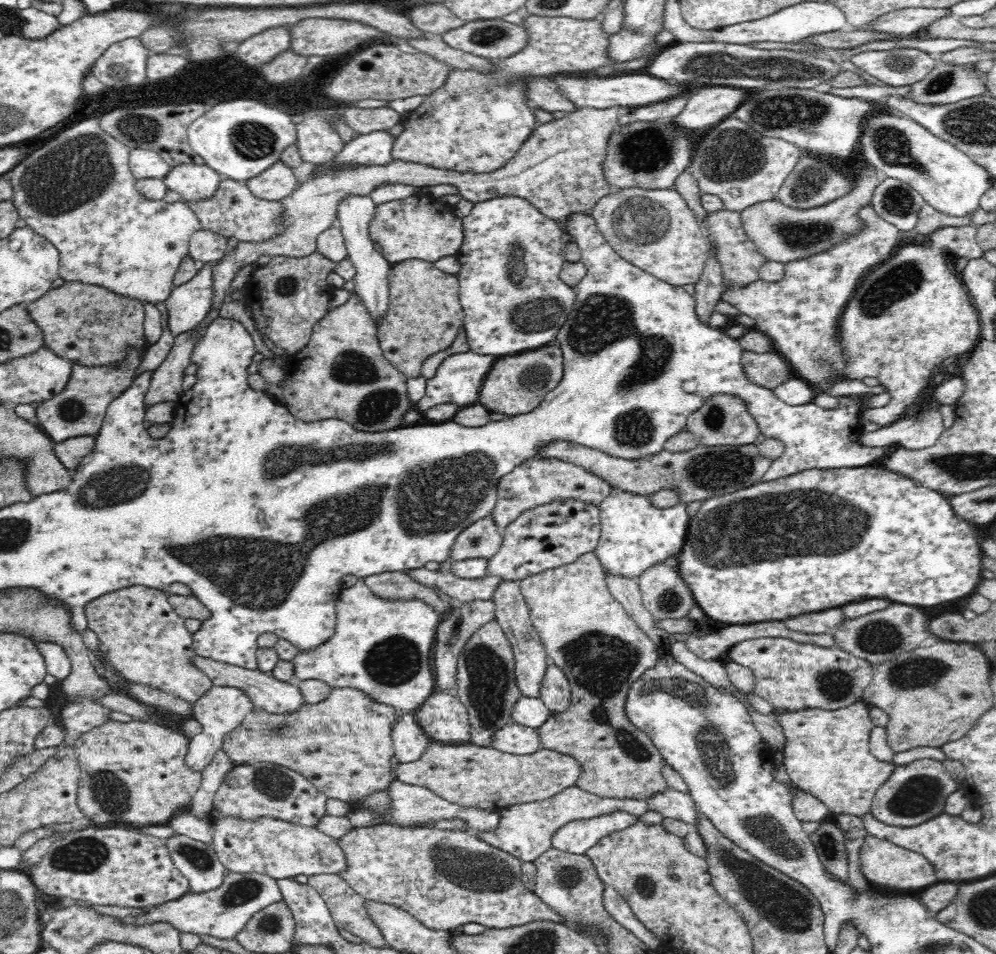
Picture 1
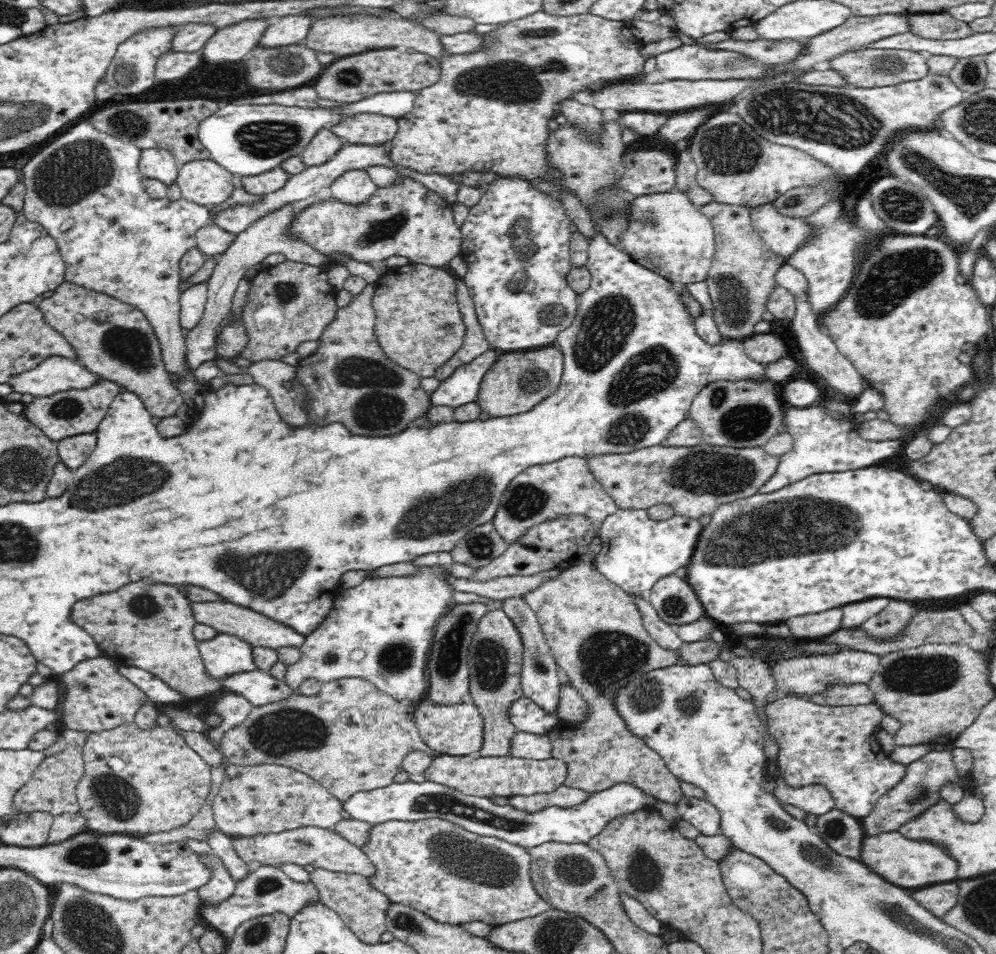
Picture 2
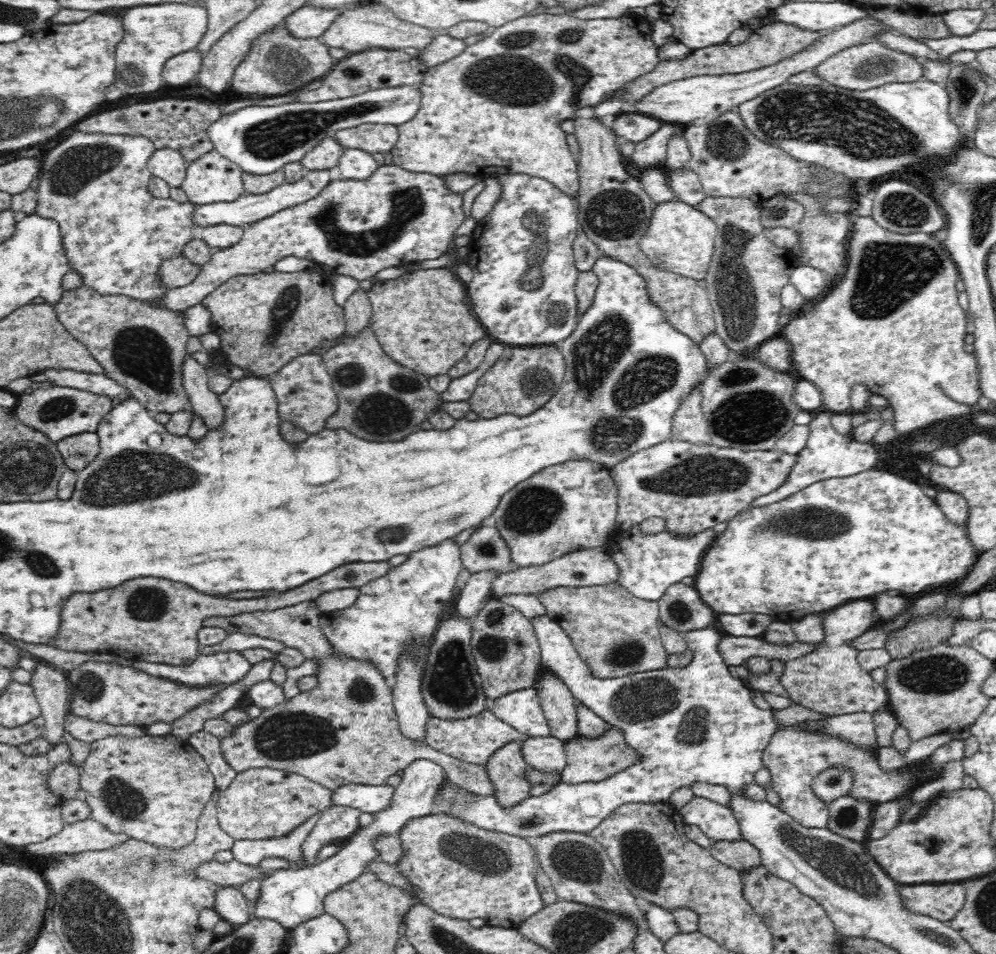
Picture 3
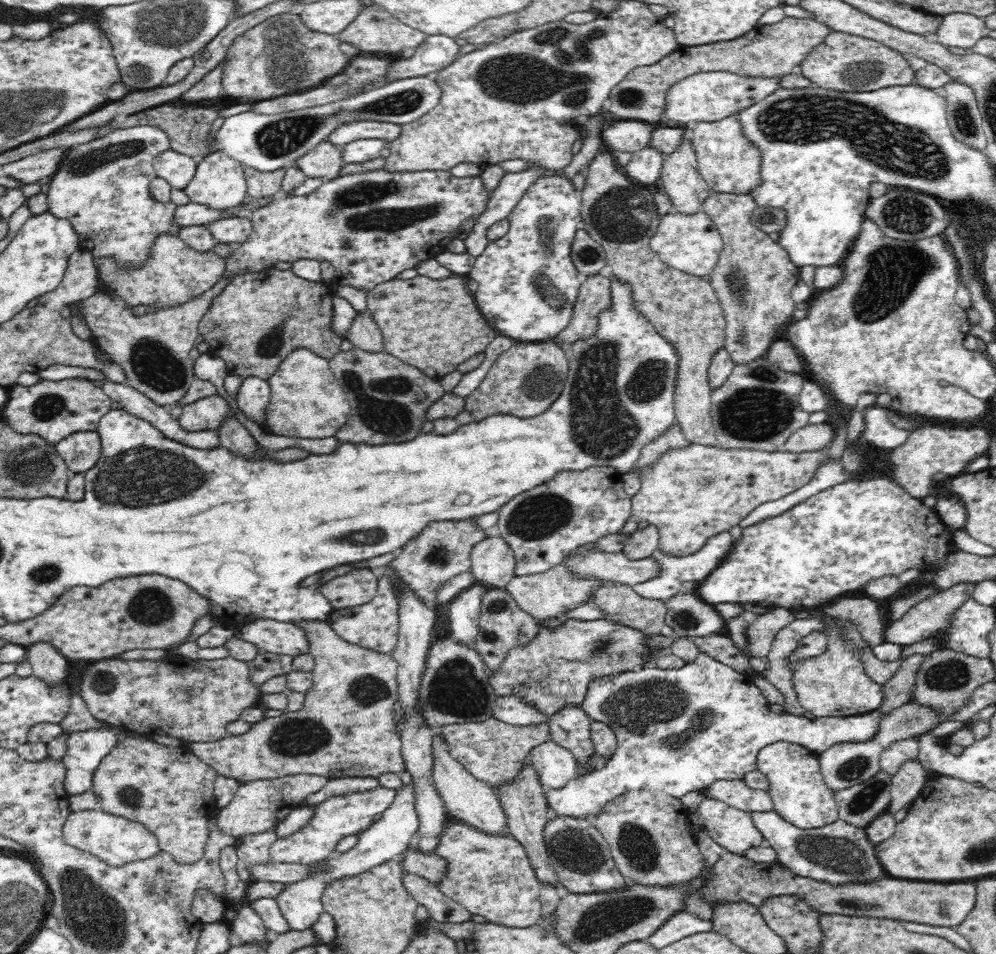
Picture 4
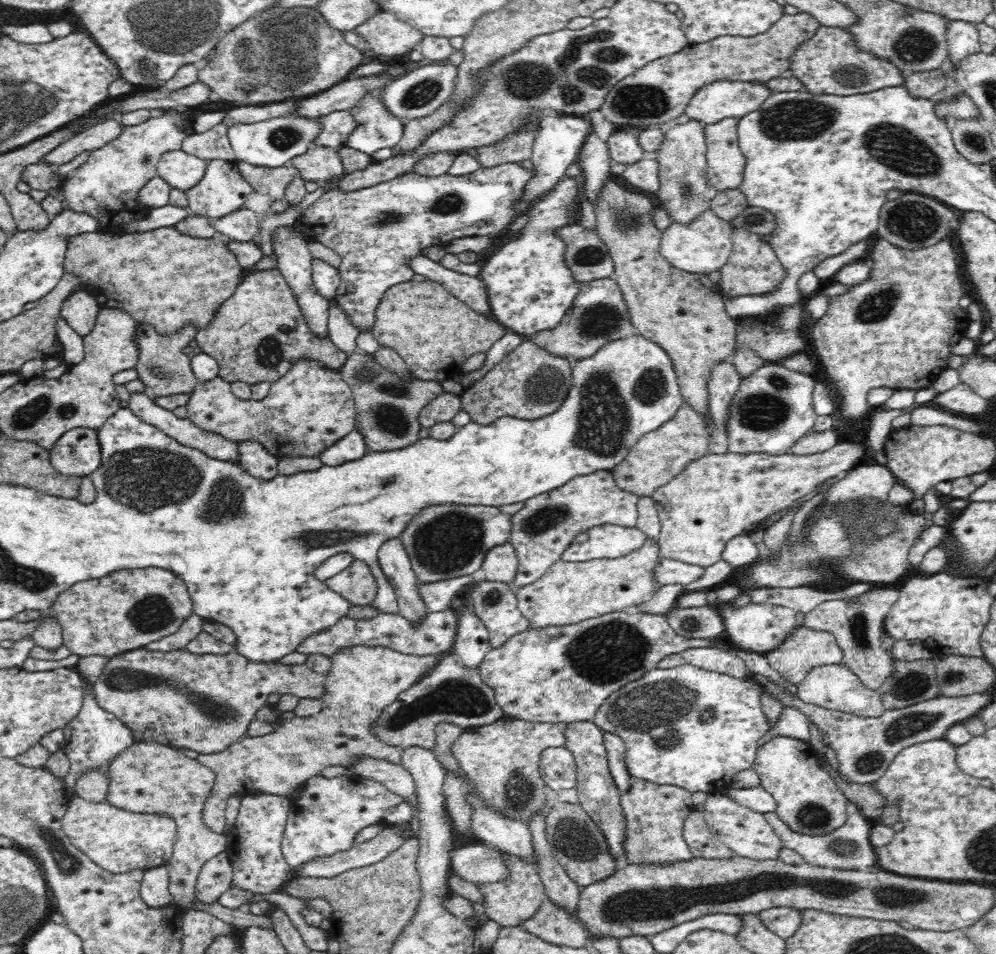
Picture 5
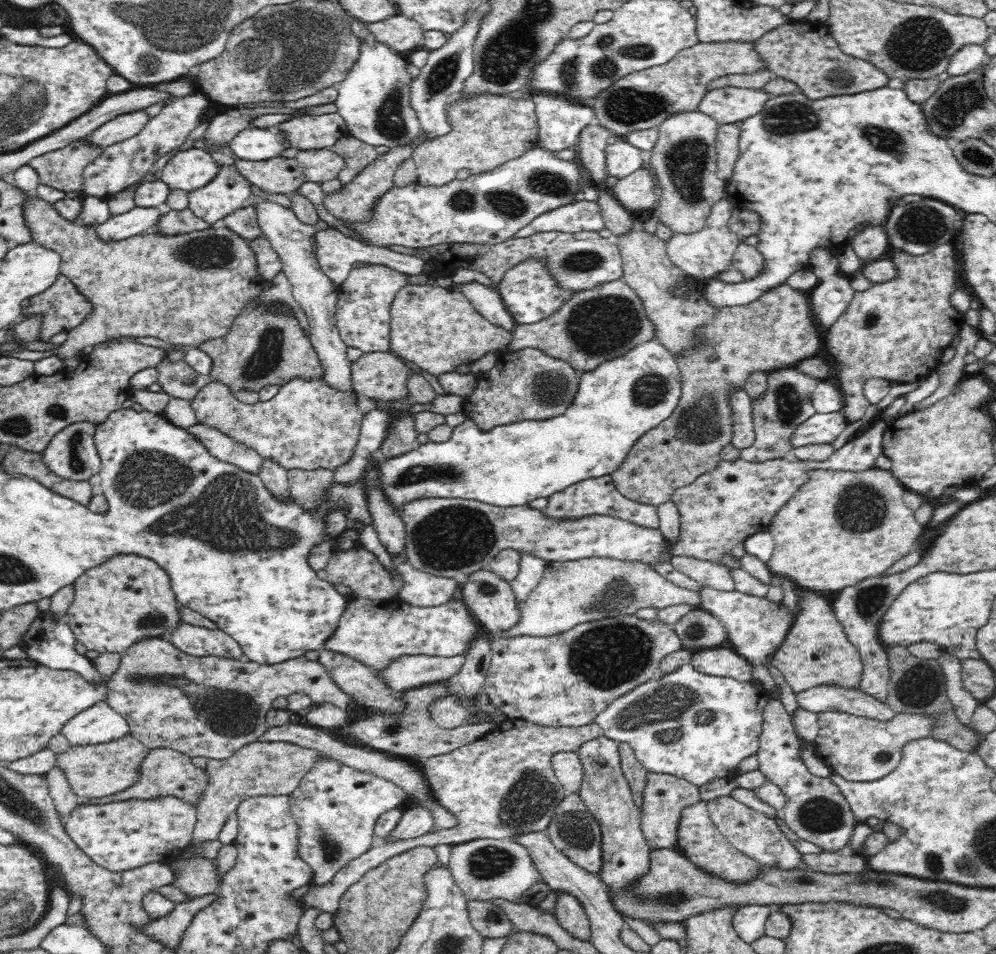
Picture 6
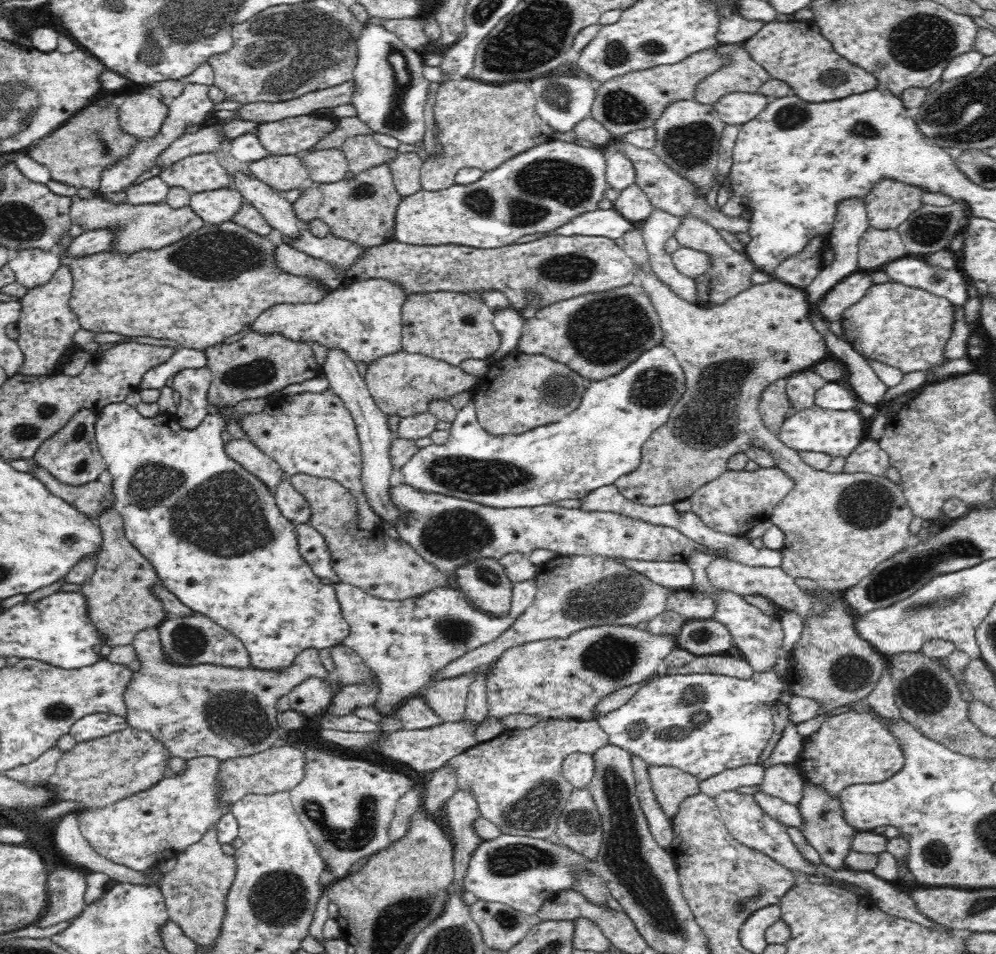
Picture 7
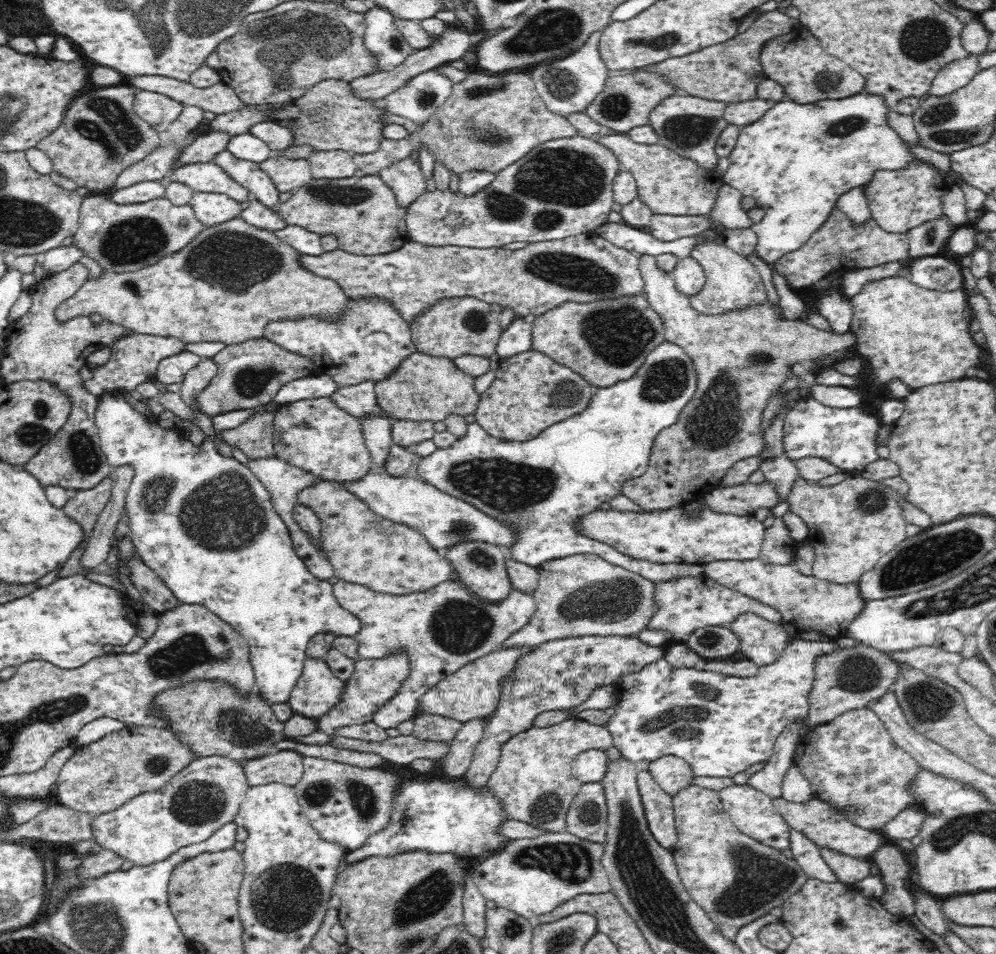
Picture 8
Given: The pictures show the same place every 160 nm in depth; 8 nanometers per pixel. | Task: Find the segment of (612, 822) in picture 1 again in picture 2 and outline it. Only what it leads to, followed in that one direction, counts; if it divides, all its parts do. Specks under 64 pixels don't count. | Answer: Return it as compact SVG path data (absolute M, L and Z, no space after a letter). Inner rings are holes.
M409 780L402 783L393 782L390 786L379 789L356 792L341 804L343 810L348 812L352 819L373 825L391 820L442 818L482 837L496 837L512 844L532 848L544 842L588 843L590 838L600 834L604 826L614 818L622 814L630 814L640 808L652 807L656 801L658 800L655 796L635 788L631 782L618 782L606 790L590 792L588 798L584 798L584 802L580 804L574 806L552 804L529 812L529 810L518 810L509 802L494 803L492 798L464 794L458 789L437 782L417 783Z

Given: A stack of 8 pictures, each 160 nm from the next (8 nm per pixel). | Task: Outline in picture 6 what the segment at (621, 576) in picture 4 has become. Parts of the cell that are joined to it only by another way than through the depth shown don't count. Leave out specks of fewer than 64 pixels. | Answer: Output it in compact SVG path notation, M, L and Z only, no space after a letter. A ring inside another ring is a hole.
M675 556L674 568L682 574L687 574L700 585L716 588L718 591L736 591L732 570L722 562L700 560L694 557Z

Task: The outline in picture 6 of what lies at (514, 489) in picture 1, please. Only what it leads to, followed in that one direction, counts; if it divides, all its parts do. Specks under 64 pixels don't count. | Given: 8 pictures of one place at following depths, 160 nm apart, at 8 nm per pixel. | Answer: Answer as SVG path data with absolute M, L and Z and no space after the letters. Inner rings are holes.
M611 475L591 478L553 494L549 497L548 507L543 512L553 518L580 518L592 514L606 514L648 528L658 528L660 524L657 506L634 502L626 498L616 488ZM521 554L519 573L514 581L509 583L517 604L528 602L528 598L542 580L547 563L547 561L531 554Z

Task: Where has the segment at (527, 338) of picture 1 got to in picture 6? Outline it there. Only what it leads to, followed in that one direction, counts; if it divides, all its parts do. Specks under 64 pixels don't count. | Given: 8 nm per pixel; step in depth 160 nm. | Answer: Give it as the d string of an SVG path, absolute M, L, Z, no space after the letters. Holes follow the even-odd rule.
M532 259L513 266L496 289L517 324L532 324L544 320L573 296L572 291L556 286L556 281L552 279L546 267L542 267L540 261L532 261Z

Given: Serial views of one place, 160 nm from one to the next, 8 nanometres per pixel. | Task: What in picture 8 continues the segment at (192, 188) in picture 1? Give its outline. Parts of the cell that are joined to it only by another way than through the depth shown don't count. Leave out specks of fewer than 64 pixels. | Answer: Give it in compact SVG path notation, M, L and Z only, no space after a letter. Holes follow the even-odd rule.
M195 191L190 199L196 218L211 227L241 216L245 204L222 193L205 193Z

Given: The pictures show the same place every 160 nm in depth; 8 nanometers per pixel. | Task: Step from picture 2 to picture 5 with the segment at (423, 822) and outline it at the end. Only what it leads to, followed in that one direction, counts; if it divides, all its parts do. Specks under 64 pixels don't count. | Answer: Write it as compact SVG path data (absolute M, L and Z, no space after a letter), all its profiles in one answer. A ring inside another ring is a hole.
M508 855L508 867L511 877L506 881L494 884L486 883L478 886L485 894L485 914L503 927L518 926L523 920L528 920L547 899L544 883L535 866L514 855Z

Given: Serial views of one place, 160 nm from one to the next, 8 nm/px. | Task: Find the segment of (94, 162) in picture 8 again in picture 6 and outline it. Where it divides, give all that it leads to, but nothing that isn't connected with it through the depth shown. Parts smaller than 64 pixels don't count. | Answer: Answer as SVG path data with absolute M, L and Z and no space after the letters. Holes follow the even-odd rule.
M88 138L68 144L65 148L33 158L29 165L36 170L40 183L62 192L72 192L84 187L84 170L100 154L104 147L88 143Z

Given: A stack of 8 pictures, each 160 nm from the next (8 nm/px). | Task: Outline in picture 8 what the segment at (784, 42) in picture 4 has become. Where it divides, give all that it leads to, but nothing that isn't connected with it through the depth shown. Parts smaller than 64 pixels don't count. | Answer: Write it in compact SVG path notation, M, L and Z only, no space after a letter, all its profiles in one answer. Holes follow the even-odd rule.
M636 71L625 76L610 77L606 81L604 90L596 96L594 101L584 110L585 114L600 125L616 131L616 133L628 133L638 126L649 125L649 117L652 110L660 105L664 98L679 94L676 87L662 81L658 73L648 71Z

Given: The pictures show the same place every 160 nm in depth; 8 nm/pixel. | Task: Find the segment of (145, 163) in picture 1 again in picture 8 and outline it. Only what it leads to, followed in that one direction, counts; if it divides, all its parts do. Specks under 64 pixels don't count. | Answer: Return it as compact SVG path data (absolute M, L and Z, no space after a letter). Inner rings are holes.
M195 162L182 168L176 168L167 177L168 182L180 182L194 191L227 194L243 204L248 203L249 190L217 166L214 162Z

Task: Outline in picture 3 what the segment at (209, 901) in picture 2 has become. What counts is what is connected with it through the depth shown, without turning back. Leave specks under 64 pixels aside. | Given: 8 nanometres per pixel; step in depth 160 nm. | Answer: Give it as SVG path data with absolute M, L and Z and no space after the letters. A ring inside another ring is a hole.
M222 887L217 890L216 902L213 907L228 921L233 928L246 924L250 919L256 919L252 904L243 895L239 887Z

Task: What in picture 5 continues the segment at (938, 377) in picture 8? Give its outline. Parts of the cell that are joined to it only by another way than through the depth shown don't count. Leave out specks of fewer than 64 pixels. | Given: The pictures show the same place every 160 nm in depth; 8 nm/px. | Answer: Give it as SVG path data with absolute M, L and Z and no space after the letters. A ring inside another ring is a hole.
M868 238L865 240L860 240L860 244L856 246L850 246L848 252L842 254L842 260L846 262L854 263L858 260L864 260L868 262L873 271L869 276L868 280L862 282L862 284L852 287L848 292L842 295L838 295L831 300L828 312L822 317L815 320L815 323L809 328L807 332L807 340L810 340L810 344L816 349L815 353L818 354L818 358L815 359L825 373L834 381L834 388L839 388L842 396L843 404L839 406L842 415L846 420L858 419L870 412L870 407L867 406L866 396L870 390L878 387L888 387L891 389L910 389L910 390L920 390L920 388L926 388L934 385L935 381L938 379L939 374L949 368L948 358L952 355L952 346L956 344L962 337L965 336L965 331L967 330L967 325L969 324L968 313L965 309L960 307L960 299L964 294L964 284L960 280L960 260L958 260L958 245L954 239L945 239L942 242L938 242L934 246L925 247L918 250L905 250L904 248L899 248L894 246L890 242L883 240L881 238Z

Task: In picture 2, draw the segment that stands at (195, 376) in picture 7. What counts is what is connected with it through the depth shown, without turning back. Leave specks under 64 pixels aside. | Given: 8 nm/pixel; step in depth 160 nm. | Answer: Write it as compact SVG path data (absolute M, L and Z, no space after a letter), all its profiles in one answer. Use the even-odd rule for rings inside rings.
M65 280L38 308L46 322L75 348L82 365L100 378L136 393L151 416L174 416L185 404L163 362L159 338L138 307Z

